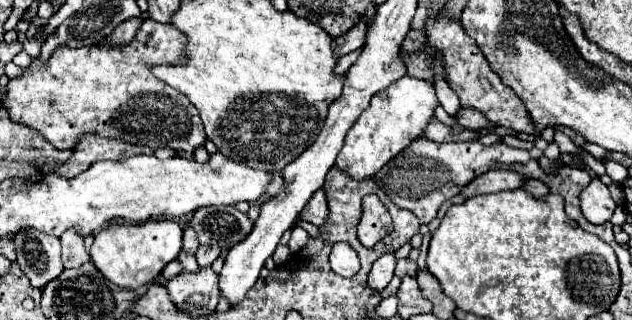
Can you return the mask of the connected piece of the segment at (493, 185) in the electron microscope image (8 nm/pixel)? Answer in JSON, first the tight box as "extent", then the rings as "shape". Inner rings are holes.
{"extent":[462,170,526,198],"shape":[[[488,170],[486,174],[474,178],[462,194],[466,198],[478,196],[478,194],[490,194],[490,192],[500,192],[500,190],[518,190],[526,182],[524,174],[518,174],[514,170]]]}

